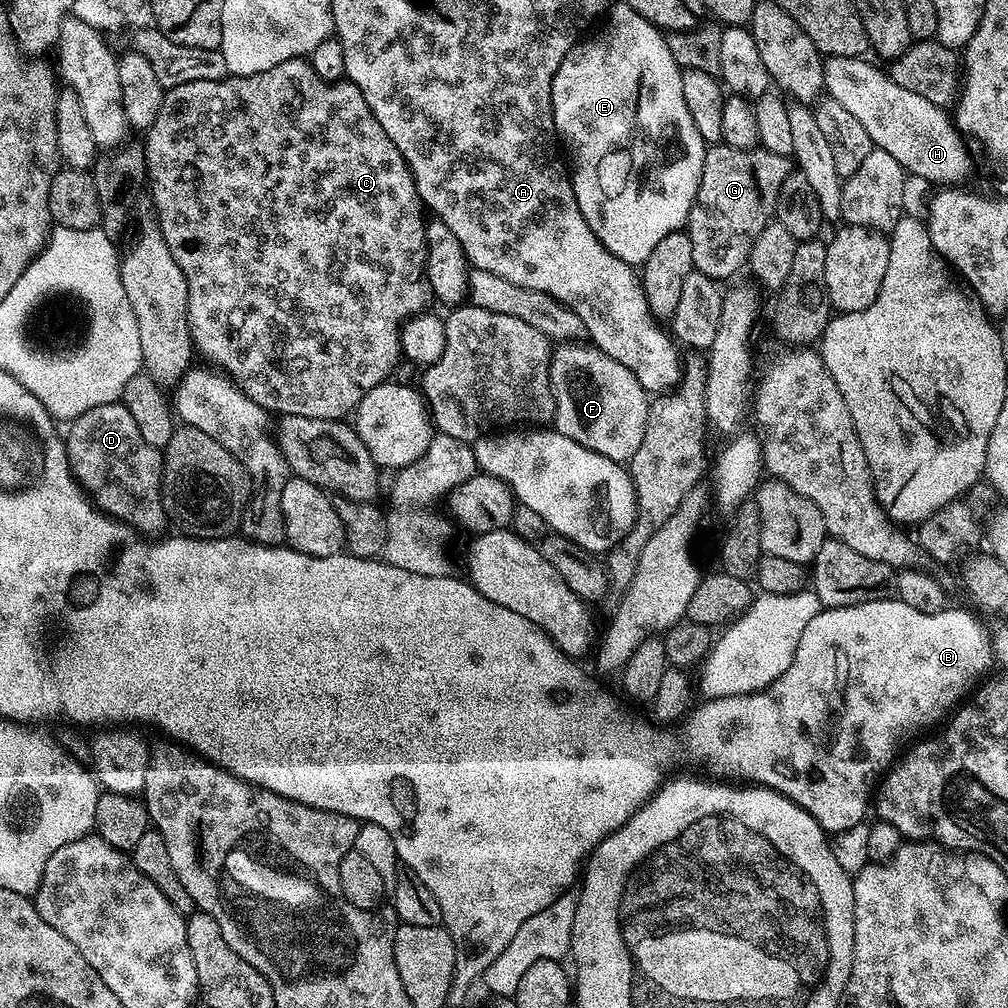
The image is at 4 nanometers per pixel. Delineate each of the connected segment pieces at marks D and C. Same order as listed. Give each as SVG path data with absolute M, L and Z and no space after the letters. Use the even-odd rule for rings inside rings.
M123 402L94 406L94 410L86 410L86 414L71 421L67 428L68 461L72 466L73 475L79 480L81 487L88 492L91 499L107 515L122 520L125 524L131 524L142 534L163 533L164 524L166 525L164 499L162 498L164 457L161 449L150 446L150 442L146 442L146 438L142 438L142 433L138 431L138 426L130 415L130 410L126 410Z
M307 59L287 60L278 62L278 66L270 66L270 70L262 70L262 74L229 74L223 80L186 82L177 88L167 89L162 110L158 110L158 118L147 129L146 136L147 179L150 181L150 192L152 188L152 198L156 202L154 215L160 222L166 246L170 246L170 254L174 254L174 262L178 262L186 278L188 324L192 328L192 340L199 353L201 350L209 356L213 365L223 369L254 402L267 408L269 413L280 412L281 417L344 420L347 412L349 415L360 405L366 393L391 377L388 375L392 367L402 360L398 331L401 323L409 316L425 311L430 301L426 271L428 247L424 241L426 218L420 214L420 195L416 193L416 183L407 162L402 158L398 146L390 142L390 134L382 130L382 122L374 118L366 98L362 98L362 90L358 90L358 86L351 82L327 84L318 78L318 74L314 74ZM238 150L260 150L260 154L268 154L268 160L264 164L230 162L230 158L248 158L240 156Z

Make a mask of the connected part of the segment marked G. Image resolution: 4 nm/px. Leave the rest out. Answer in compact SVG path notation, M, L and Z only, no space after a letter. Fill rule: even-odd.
M723 142L707 145L698 194L686 225L690 247L694 249L693 269L717 282L743 269L758 234L773 223L778 190L793 171L789 157L770 154L770 150L759 146L738 150Z

